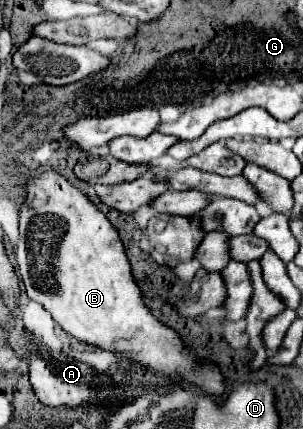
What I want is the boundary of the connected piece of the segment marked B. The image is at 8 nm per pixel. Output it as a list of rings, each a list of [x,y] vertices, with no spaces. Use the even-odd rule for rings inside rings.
[[[46,170],[26,182],[26,198],[20,206],[20,236],[16,244],[16,262],[18,276],[24,282],[28,298],[40,302],[52,314],[52,318],[74,338],[100,346],[104,350],[124,352],[136,362],[152,366],[154,370],[164,374],[184,372],[186,380],[200,384],[208,394],[222,394],[222,376],[208,366],[198,368],[192,356],[182,352],[182,342],[178,334],[158,322],[144,306],[140,288],[132,278],[124,246],[114,226],[96,208],[96,204],[88,200],[82,190],[78,190],[56,170]]]

